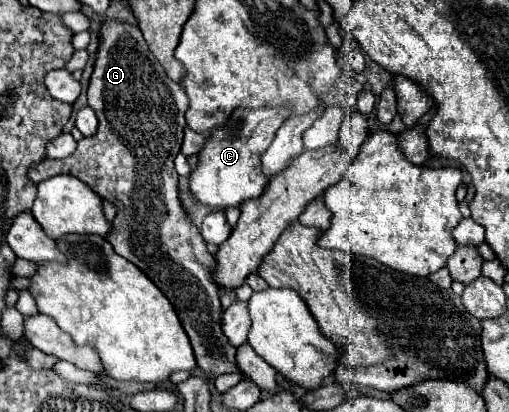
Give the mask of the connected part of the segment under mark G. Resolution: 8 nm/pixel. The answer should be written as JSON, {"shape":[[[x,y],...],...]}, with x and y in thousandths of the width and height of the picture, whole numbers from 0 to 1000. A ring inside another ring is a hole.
{"shape":[[[208,49],[196,63],[196,107],[173,209],[173,257],[196,291],[193,320],[161,335],[149,369],[134,383],[83,388],[59,413],[59,432],[83,442],[118,417],[141,422],[204,485],[228,495],[232,519],[220,539],[224,558],[212,568],[212,587],[322,704],[322,718],[346,743],[385,883],[417,913],[472,903],[460,869],[464,845],[444,835],[432,796],[432,704],[413,665],[424,646],[420,621],[405,607],[389,553],[377,549],[350,481],[342,383],[358,354],[369,233],[354,204],[326,184],[314,150],[291,121],[271,63],[236,49]]]}

